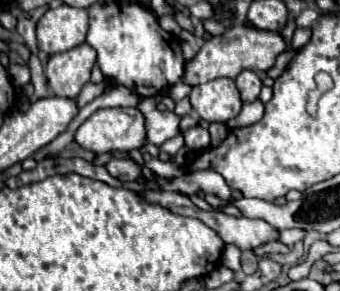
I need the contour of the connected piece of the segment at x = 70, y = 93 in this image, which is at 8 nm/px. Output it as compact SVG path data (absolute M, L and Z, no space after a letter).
M87 43L49 57L45 65L45 75L49 87L57 97L75 99L85 83L89 83L91 69L97 63L97 53Z

